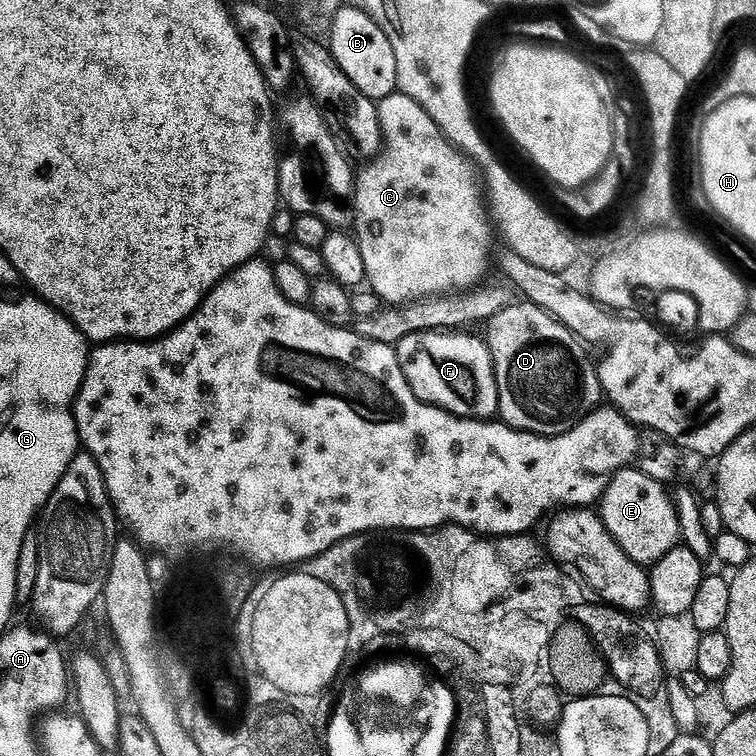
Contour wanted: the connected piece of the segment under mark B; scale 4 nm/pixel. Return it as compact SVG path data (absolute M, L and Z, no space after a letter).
M337 7L331 17L332 42L330 49L337 66L350 81L369 99L379 102L391 96L398 88L398 58L394 58L394 46L383 28L371 13L363 7Z

